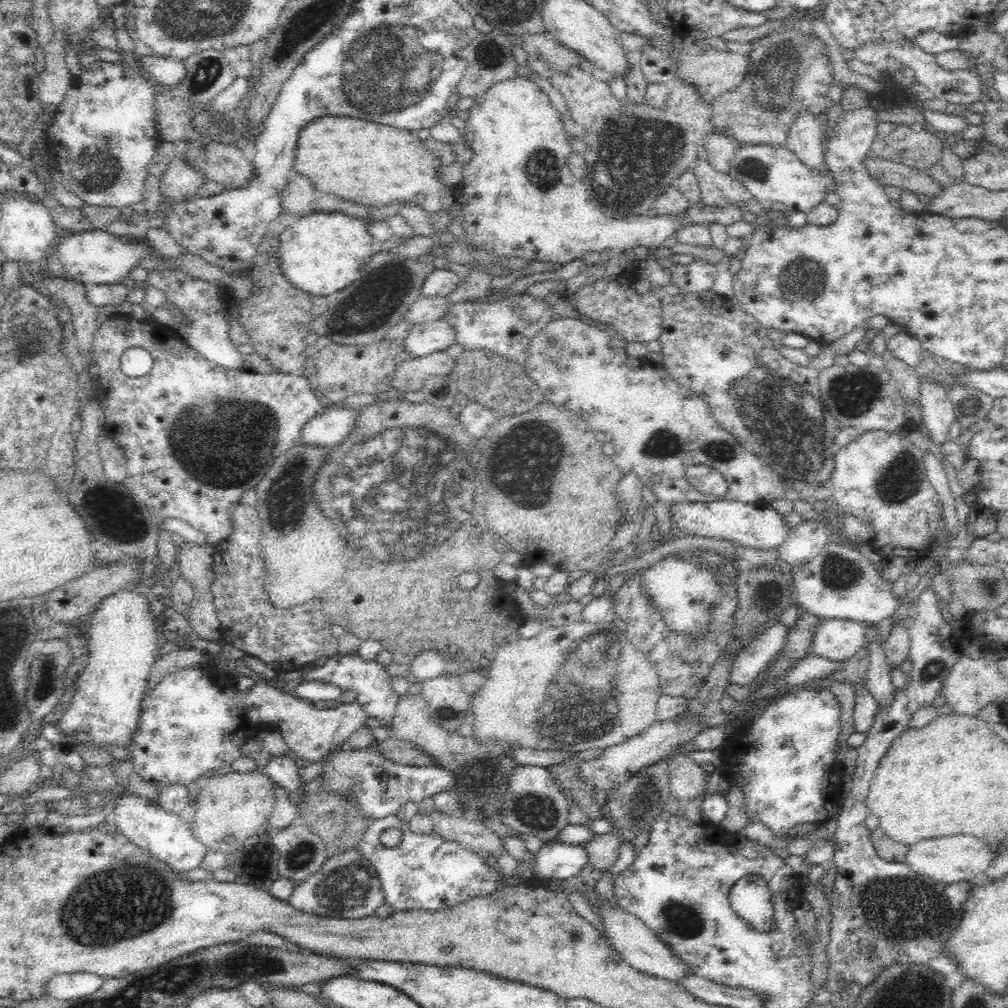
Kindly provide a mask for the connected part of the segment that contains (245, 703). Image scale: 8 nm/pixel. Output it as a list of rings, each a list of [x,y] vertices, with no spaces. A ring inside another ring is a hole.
[[[183,668],[167,674],[161,684],[152,690],[151,696],[141,710],[140,726],[135,736],[135,750],[131,763],[136,774],[156,789],[166,784],[181,784],[186,786],[192,780],[201,780],[206,770],[230,766],[238,760],[240,744],[246,740],[240,736],[244,728],[254,724],[272,724],[283,736],[286,746],[296,758],[304,758],[314,763],[330,753],[332,748],[339,748],[367,718],[357,702],[342,704],[328,709],[318,709],[311,702],[295,697],[284,691],[275,682],[258,682],[250,691],[239,692],[226,686],[225,676],[216,674],[210,668]]]

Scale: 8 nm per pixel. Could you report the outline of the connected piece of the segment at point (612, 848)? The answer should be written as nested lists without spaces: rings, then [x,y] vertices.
[[[615,832],[595,835],[589,842],[582,844],[586,851],[587,862],[598,870],[606,871],[618,860],[621,843]]]

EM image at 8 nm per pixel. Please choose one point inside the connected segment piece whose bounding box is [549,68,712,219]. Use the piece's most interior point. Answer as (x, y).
(632, 155)

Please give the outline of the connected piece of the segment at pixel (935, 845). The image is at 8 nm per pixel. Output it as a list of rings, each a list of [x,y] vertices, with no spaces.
[[[948,836],[938,840],[926,840],[910,846],[910,852],[906,854],[908,867],[912,868],[917,875],[924,875],[949,885],[962,882],[962,880],[981,880],[985,872],[997,856],[998,852],[992,850],[978,838],[972,836]]]

